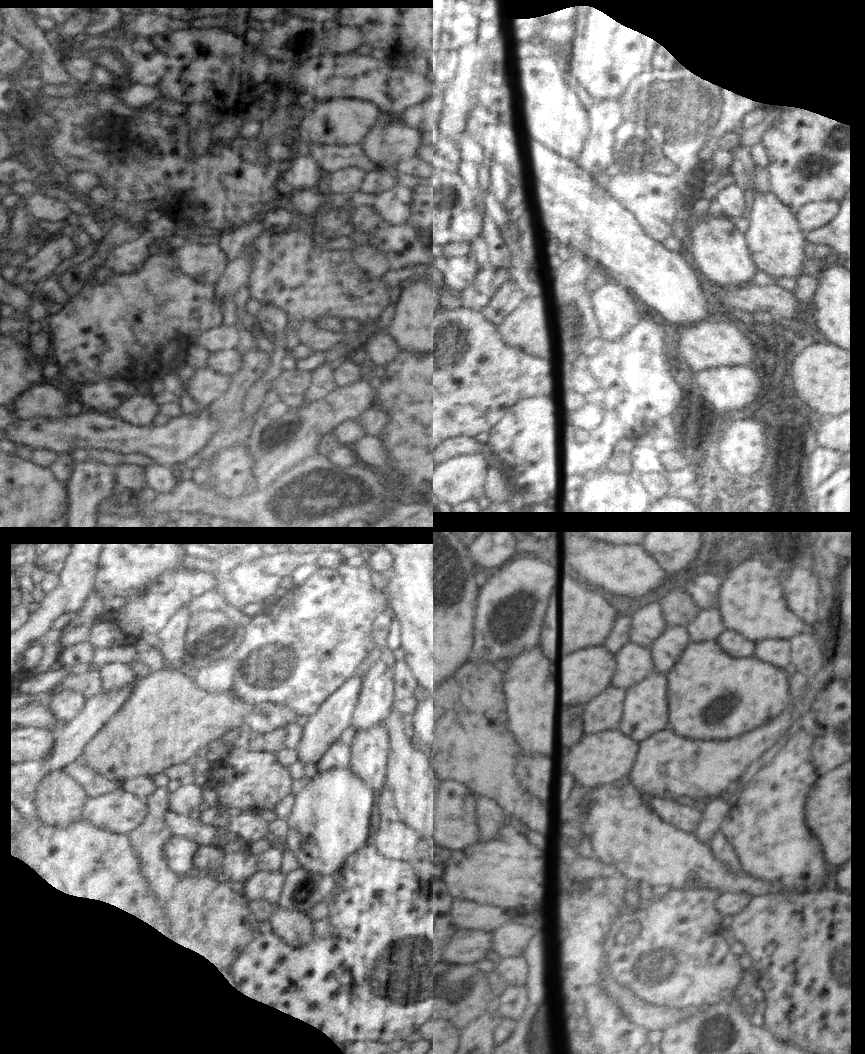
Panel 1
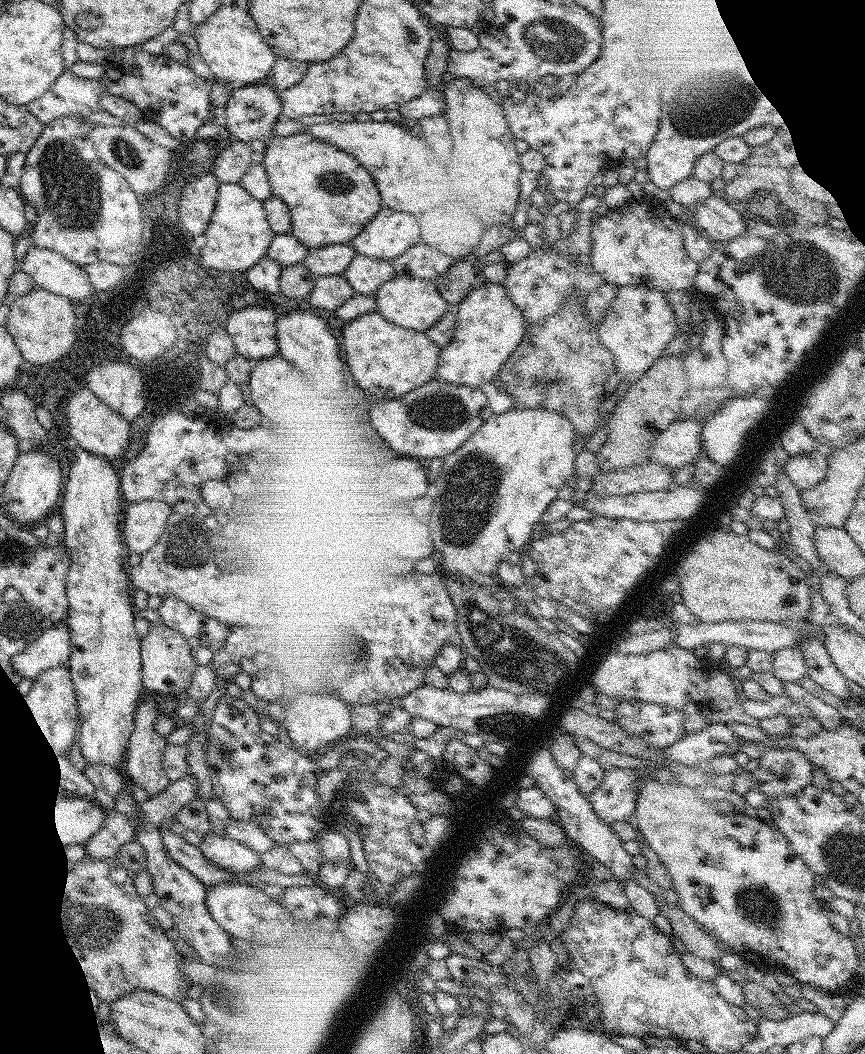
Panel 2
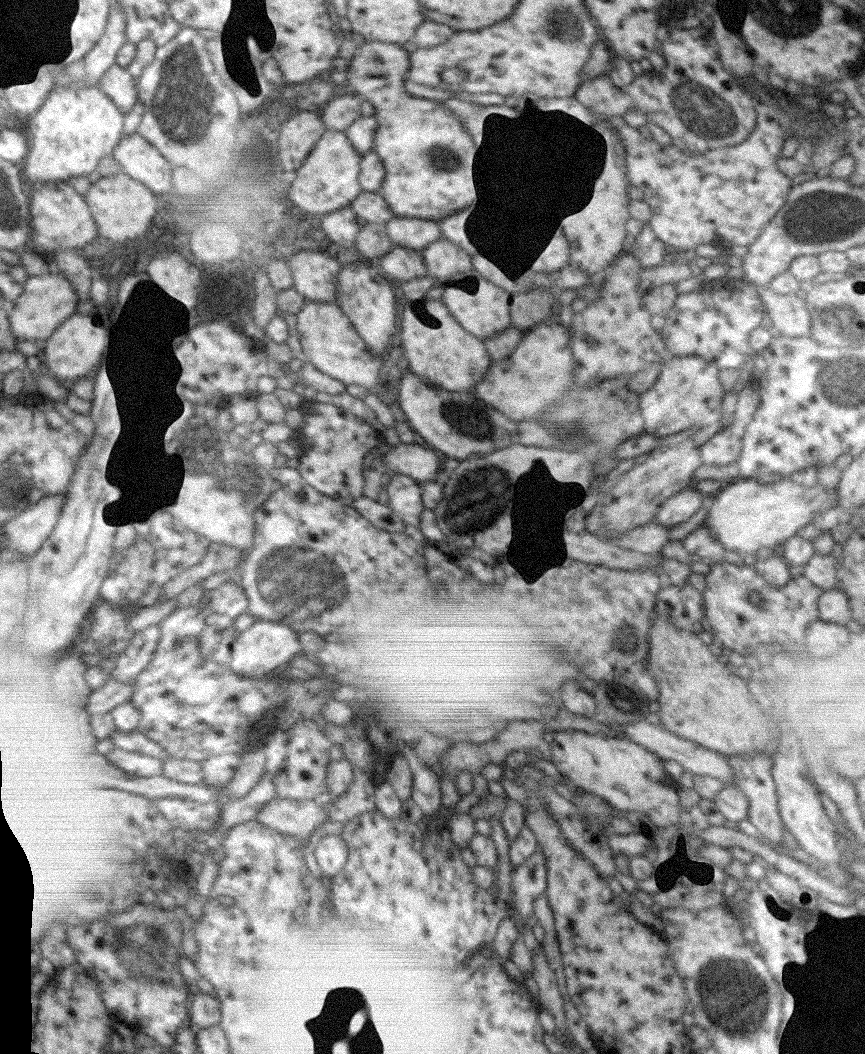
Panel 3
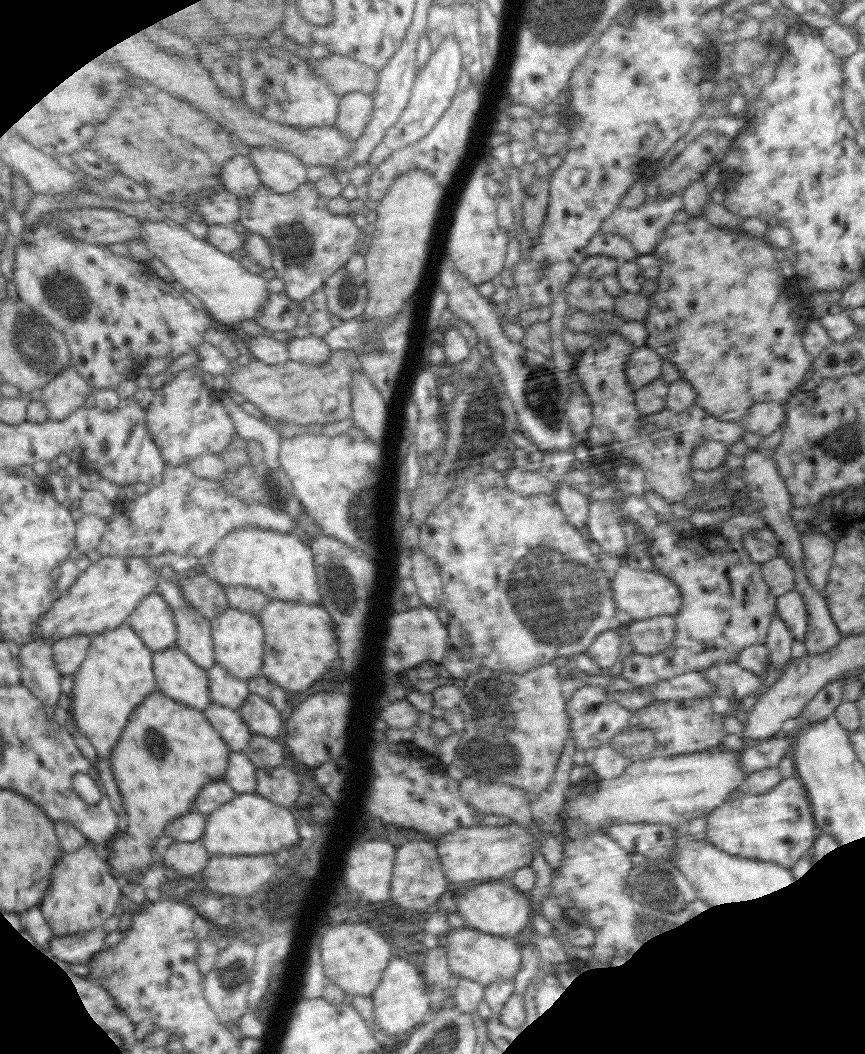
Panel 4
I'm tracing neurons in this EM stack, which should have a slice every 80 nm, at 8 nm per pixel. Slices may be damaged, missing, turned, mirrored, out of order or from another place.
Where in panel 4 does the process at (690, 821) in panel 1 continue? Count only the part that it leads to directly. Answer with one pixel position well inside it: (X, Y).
(69, 652)

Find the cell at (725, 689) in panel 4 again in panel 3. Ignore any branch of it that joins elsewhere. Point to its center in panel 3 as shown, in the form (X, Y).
(104, 700)

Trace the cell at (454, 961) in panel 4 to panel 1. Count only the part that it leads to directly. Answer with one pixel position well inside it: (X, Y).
(773, 238)

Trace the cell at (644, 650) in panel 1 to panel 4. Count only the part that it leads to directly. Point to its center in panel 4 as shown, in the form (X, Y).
(227, 690)

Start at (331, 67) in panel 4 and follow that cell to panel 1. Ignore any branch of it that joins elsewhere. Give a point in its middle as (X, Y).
(59, 799)

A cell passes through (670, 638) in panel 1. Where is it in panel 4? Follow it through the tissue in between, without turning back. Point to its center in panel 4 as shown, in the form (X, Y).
(228, 722)

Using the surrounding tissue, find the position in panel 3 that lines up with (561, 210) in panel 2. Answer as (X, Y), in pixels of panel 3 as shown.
(653, 269)

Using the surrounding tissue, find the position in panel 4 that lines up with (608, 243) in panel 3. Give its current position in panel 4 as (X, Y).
(112, 572)

